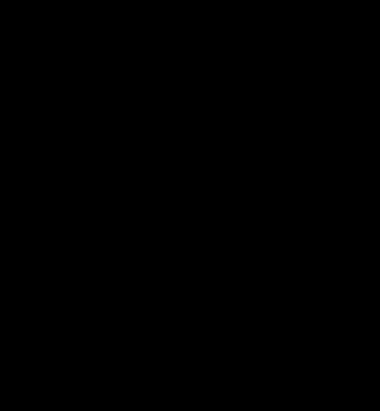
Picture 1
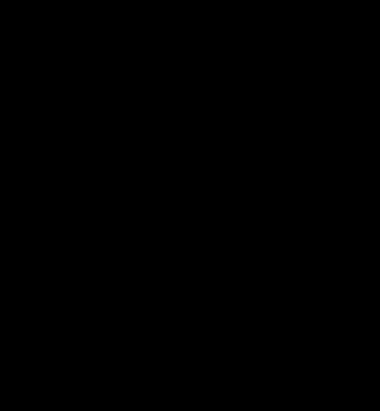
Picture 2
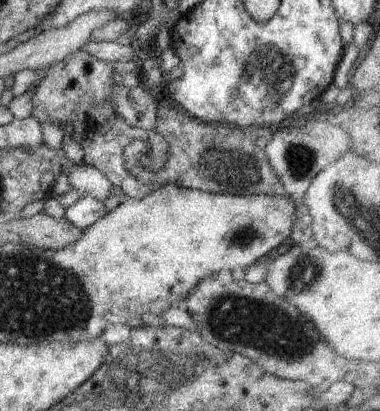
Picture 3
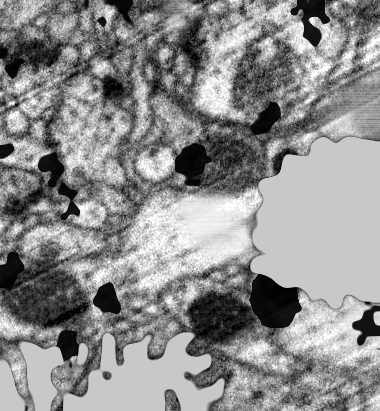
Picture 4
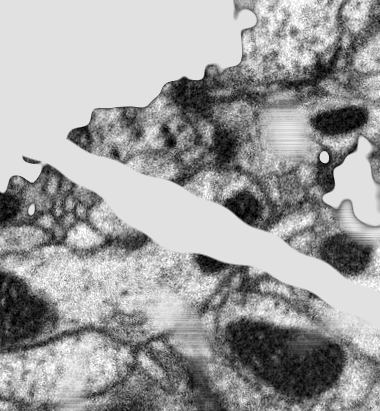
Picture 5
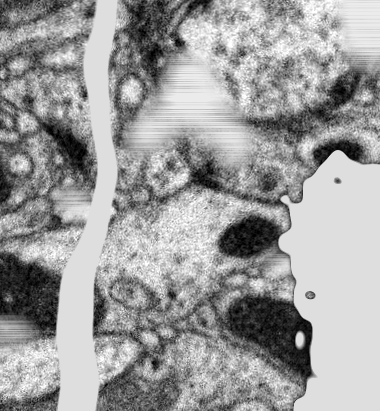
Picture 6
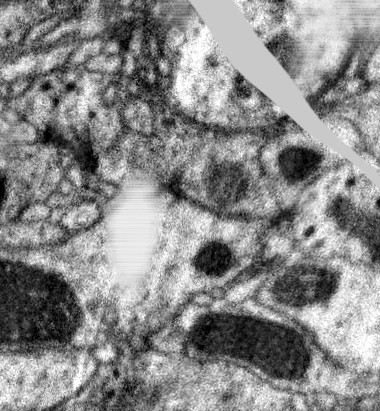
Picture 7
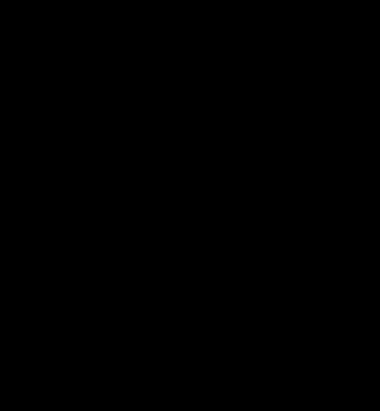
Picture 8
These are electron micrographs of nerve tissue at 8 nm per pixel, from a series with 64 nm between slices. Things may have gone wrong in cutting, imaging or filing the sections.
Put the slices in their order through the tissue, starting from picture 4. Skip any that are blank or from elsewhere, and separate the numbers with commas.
4, 3, 7, 6, 5

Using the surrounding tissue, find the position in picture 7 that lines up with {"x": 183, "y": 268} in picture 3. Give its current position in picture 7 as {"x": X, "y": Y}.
{"x": 166, "y": 285}

